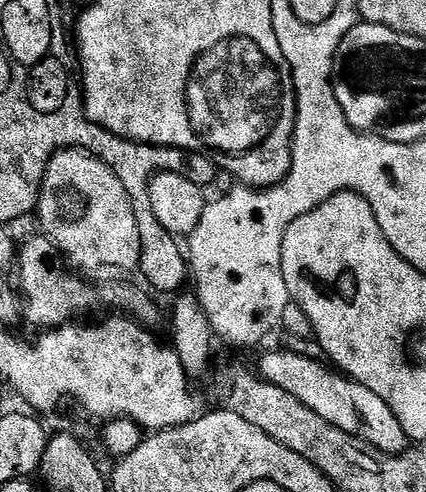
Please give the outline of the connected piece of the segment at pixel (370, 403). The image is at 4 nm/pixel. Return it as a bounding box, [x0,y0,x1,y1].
[258,350,410,454]

